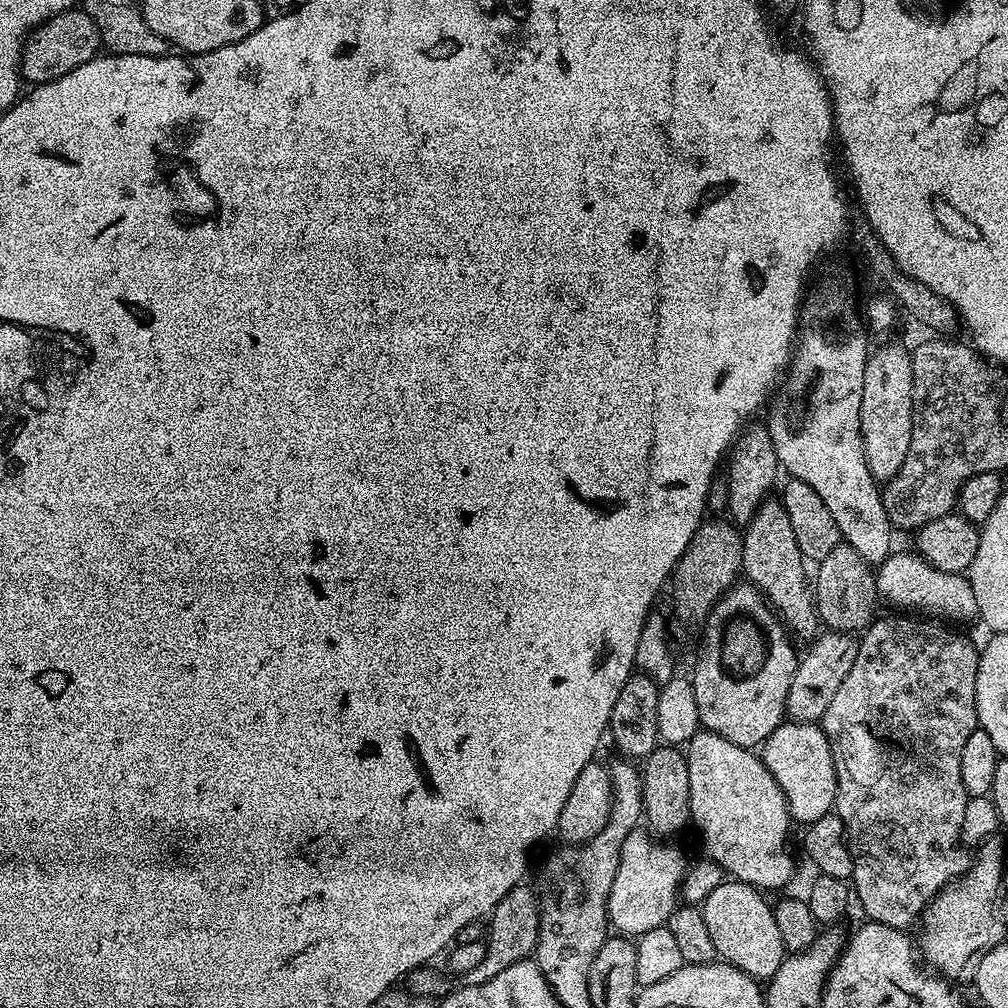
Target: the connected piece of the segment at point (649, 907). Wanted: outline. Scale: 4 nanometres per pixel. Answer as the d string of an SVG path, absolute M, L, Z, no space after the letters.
M633 834L624 839L614 886L610 886L608 923L619 935L629 938L639 938L646 930L667 925L677 907L686 873L684 856L678 849L671 848L668 845L671 843L648 836Z

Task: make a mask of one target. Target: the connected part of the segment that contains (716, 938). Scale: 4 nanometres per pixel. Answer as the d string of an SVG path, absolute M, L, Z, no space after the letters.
M728 878L715 886L702 903L706 930L710 930L717 957L761 982L772 979L786 955L778 922L774 922L773 905L764 896L767 895L761 889Z

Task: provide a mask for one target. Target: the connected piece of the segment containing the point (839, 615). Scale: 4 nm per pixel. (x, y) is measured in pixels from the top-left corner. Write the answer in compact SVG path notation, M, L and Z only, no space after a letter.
M842 542L834 546L834 550L826 554L826 558L819 560L815 568L814 595L821 625L834 632L863 633L877 615L878 595L873 565L865 562L862 554L854 550L854 546Z

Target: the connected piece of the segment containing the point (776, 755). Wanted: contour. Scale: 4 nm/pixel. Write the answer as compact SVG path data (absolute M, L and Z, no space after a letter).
M781 722L770 734L770 738L764 741L762 745L762 759L765 766L770 770L774 782L778 782L778 786L782 790L782 794L788 803L789 817L793 821L801 820L801 825L807 826L833 811L836 803L834 758L830 750L830 742L819 723L798 724L795 722Z

